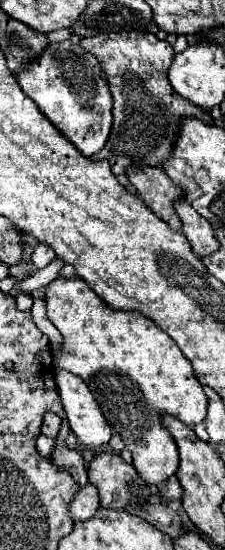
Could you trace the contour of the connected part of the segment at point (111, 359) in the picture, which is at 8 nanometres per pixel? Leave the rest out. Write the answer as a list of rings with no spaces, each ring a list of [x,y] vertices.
[[[54,279],[46,289],[46,313],[48,319],[54,323],[54,327],[62,333],[62,345],[58,351],[54,351],[54,367],[66,369],[78,377],[84,379],[84,383],[90,387],[94,399],[98,401],[104,417],[108,419],[110,427],[122,437],[126,449],[132,453],[134,467],[138,475],[148,485],[158,485],[166,481],[170,475],[178,469],[178,447],[174,437],[162,427],[162,413],[168,413],[172,417],[178,417],[186,425],[198,425],[206,417],[206,395],[202,389],[202,383],[196,379],[190,361],[182,355],[174,339],[164,333],[152,319],[144,317],[138,311],[116,311],[104,301],[80,279]]]

